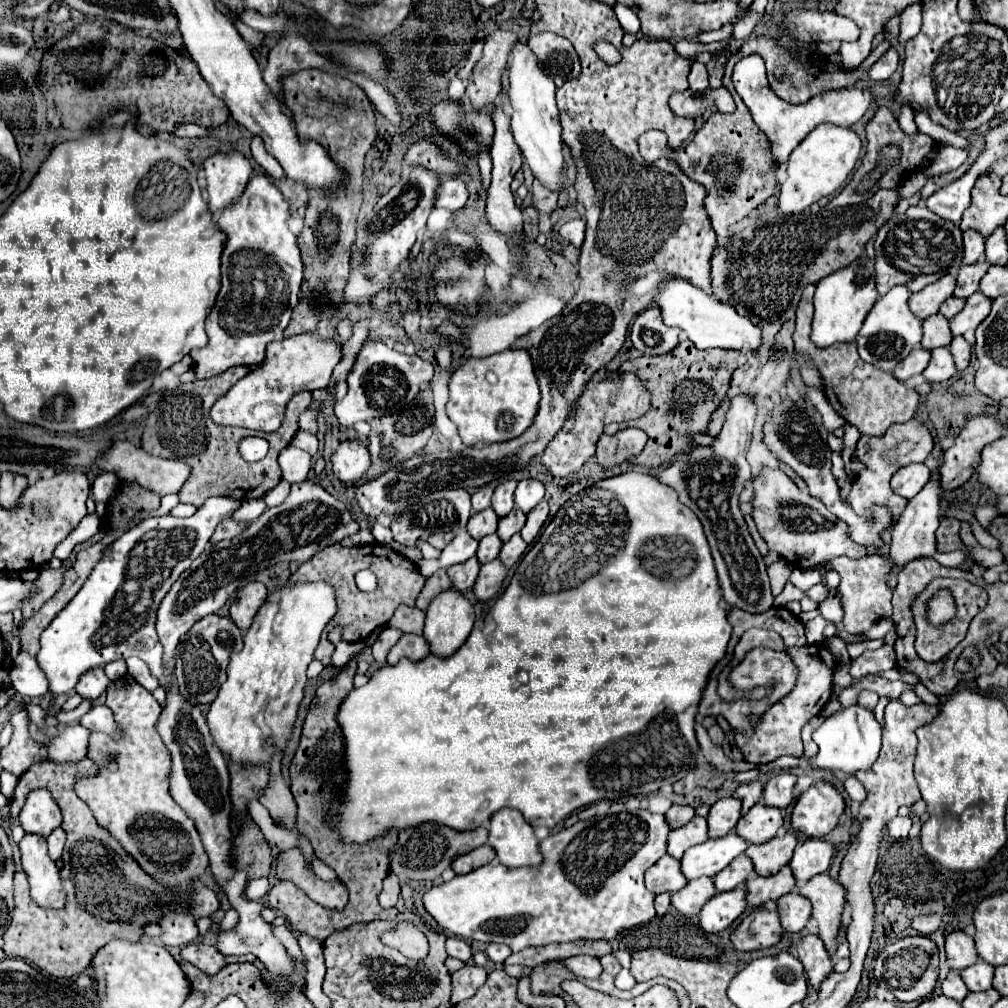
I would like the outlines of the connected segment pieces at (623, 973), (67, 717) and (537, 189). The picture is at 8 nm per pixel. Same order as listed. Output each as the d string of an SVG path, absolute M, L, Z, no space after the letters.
M622 968L622 970L617 974L615 978L615 985L619 989L628 990L636 984L633 976L631 975L629 969Z
M83 699L81 704L75 709L67 712L60 710L55 714L55 717L60 723L71 724L78 721L85 713L87 713L91 706L92 703L89 700Z
M535 179L532 184L532 200L538 210L552 212L556 208L558 194L552 194L552 190L548 190L538 179Z

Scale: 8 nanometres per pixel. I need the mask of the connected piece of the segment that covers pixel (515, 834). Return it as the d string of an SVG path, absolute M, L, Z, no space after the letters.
M504 808L490 818L488 844L496 850L498 860L508 868L542 864L540 840L534 836L532 826L524 822L522 814L512 808Z

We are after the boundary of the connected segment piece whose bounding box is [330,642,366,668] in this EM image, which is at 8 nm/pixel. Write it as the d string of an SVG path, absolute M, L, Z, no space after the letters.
M340 642L330 658L330 664L332 666L344 666L354 654L358 654L362 648L366 646L366 642Z

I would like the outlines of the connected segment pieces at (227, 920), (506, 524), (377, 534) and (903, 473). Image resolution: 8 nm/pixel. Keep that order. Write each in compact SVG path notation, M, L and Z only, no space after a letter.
M229 908L225 912L225 916L220 923L220 929L224 931L230 931L234 929L239 921L239 915L237 911L233 908Z
M512 510L508 516L500 518L500 522L498 522L498 536L500 536L500 540L502 542L510 540L512 534L522 530L524 522L526 522L526 514L522 510Z
M376 524L372 528L372 536L378 544L386 544L386 542L392 542L392 532L388 526L382 526L382 524Z
M926 464L904 466L892 476L892 490L898 496L904 496L904 498L910 500L924 488L928 478L930 478L930 470L928 470Z

